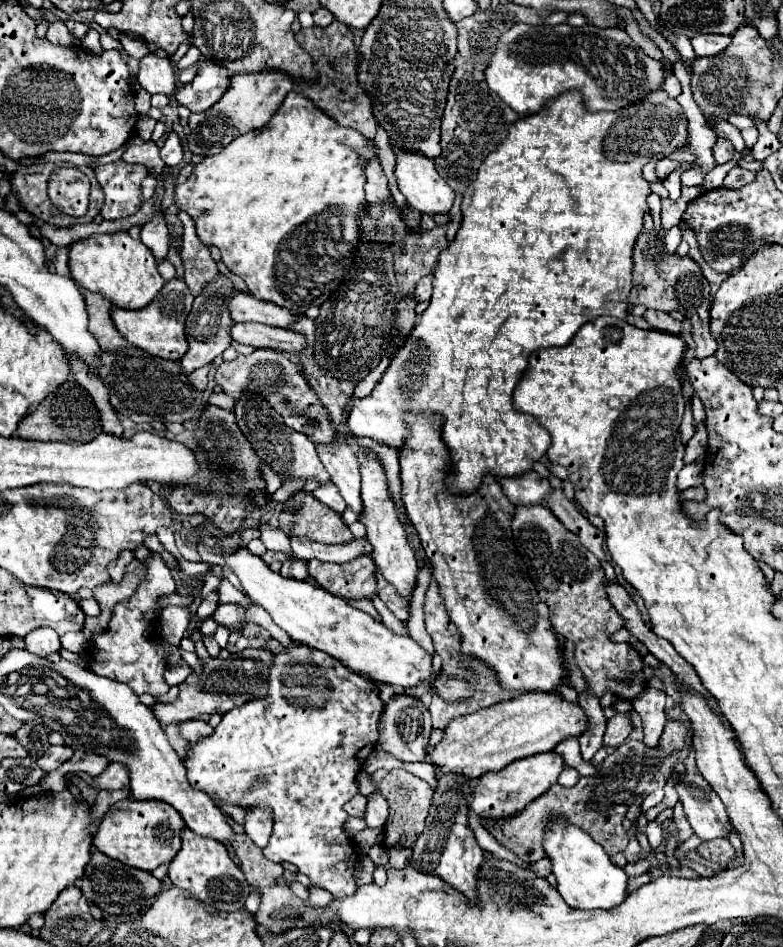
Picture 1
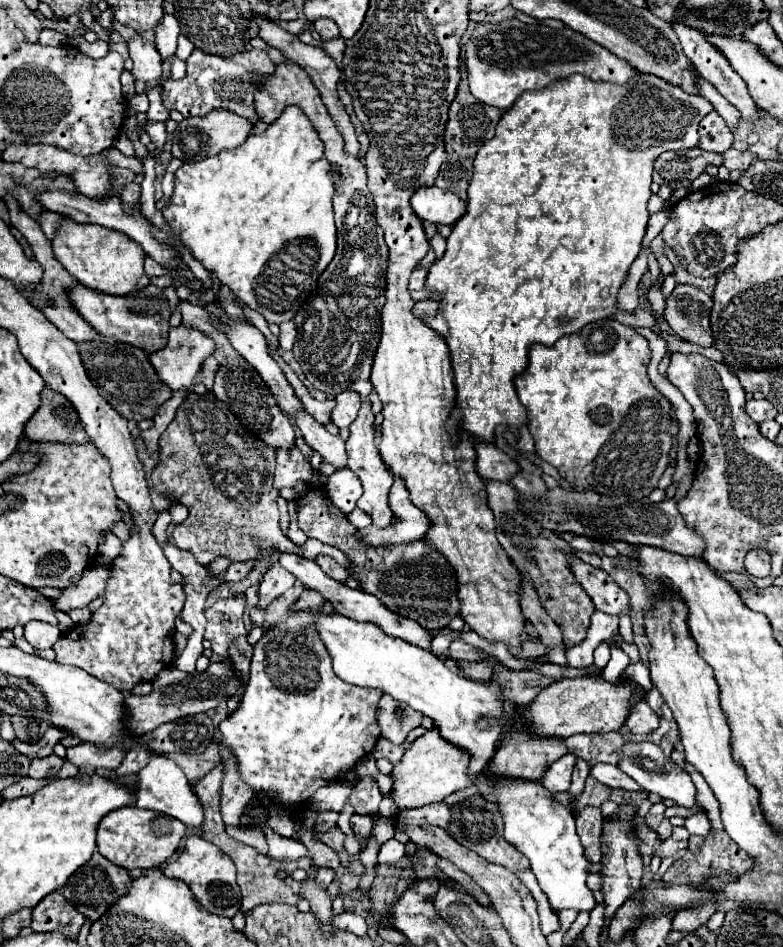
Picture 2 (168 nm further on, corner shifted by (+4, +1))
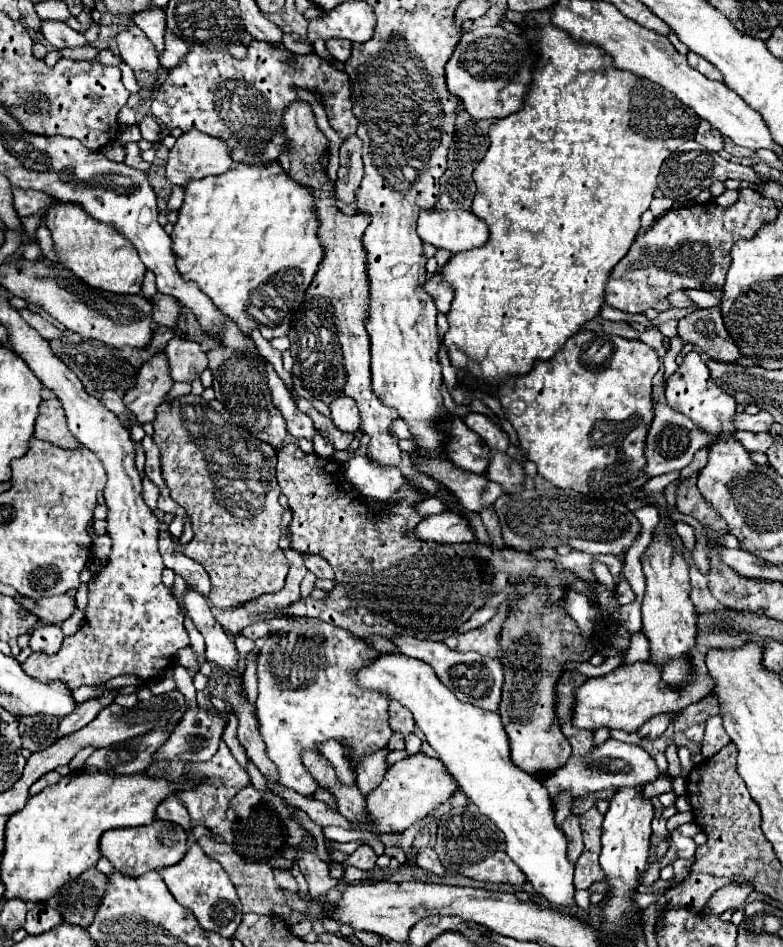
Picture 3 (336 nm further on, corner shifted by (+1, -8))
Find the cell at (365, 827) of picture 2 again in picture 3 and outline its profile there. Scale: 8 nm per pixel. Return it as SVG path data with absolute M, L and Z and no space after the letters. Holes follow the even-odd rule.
M360 845L360 847L348 857L346 865L354 865L354 867L366 871L366 869L372 869L372 867L376 865L376 859L378 859L378 855L374 853L374 849L372 849L370 845Z

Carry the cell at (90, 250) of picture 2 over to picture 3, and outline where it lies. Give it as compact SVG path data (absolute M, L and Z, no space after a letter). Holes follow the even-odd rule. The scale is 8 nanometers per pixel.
M76 203L54 205L54 209L50 209L50 213L46 213L44 217L44 225L52 231L58 263L70 269L86 285L118 295L136 295L142 291L146 265L142 265L134 245L126 237L122 237L122 233L118 233L112 225L94 221Z

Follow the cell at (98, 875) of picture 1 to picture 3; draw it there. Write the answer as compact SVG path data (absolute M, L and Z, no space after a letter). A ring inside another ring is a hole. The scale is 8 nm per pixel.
M88 869L70 885L64 885L64 889L46 903L58 909L64 921L88 929L106 893L106 883L108 875L100 873L98 869Z

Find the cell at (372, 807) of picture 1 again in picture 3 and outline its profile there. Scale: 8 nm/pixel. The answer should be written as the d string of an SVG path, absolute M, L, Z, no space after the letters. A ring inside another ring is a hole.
M380 749L378 753L372 753L370 757L366 757L366 761L362 761L362 765L356 767L356 787L360 789L360 793L366 797L368 793L372 793L386 771L386 755L388 749Z

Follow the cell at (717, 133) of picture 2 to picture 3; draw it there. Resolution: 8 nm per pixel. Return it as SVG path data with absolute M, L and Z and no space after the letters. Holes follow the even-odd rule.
M700 121L698 131L696 131L696 143L702 145L704 149L712 151L712 153L722 151L724 145L726 145L722 133L718 133L718 129L714 129L708 121Z

